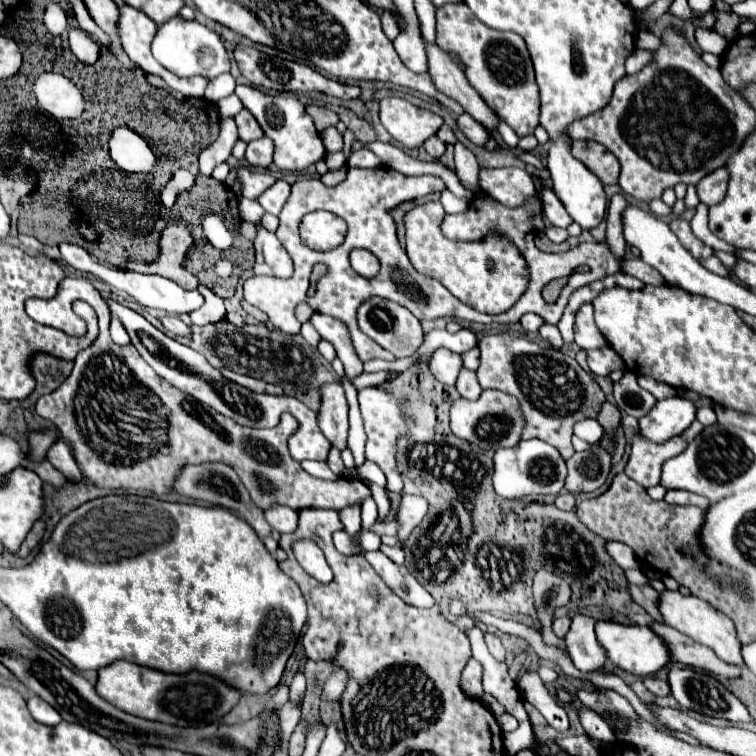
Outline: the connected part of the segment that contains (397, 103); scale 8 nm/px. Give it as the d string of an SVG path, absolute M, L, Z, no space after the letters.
M390 97L380 101L380 121L386 131L406 149L420 149L426 139L436 135L442 117L414 107L410 101Z

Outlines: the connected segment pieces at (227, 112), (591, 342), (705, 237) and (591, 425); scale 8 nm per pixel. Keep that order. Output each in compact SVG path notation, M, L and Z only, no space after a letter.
M230 95L222 101L218 101L218 111L220 111L220 117L226 119L226 117L234 117L234 113L238 113L242 109L242 103L238 101L236 95Z
M584 303L578 313L576 313L576 321L574 321L574 333L576 333L576 343L590 351L590 349L602 349L606 347L606 339L602 337L602 333L598 333L598 327L594 325L594 315L592 315L592 303Z
M700 203L700 205L696 207L696 215L692 217L690 227L692 227L692 233L694 233L700 241L704 241L708 247L712 247L712 249L720 249L720 251L726 251L726 253L732 253L732 255L738 257L736 247L724 243L722 239L718 239L718 237L708 229L708 207L706 207L706 205Z
M586 419L586 421L580 421L578 425L574 425L574 435L580 437L582 441L586 441L588 445L594 445L594 443L600 443L604 433L602 433L602 427L596 419Z

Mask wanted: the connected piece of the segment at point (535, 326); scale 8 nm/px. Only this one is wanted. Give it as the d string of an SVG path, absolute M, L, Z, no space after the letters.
M526 313L526 315L520 319L520 323L522 323L522 327L524 327L526 331L538 331L540 325L544 323L544 319L538 317L538 315L534 315L534 313Z

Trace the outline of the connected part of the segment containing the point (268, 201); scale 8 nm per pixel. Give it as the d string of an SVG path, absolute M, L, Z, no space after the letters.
M278 179L270 189L266 189L262 193L262 197L258 199L258 203L264 207L266 213L272 213L272 215L278 215L284 207L284 203L288 201L290 197L290 183L284 181L284 179Z

